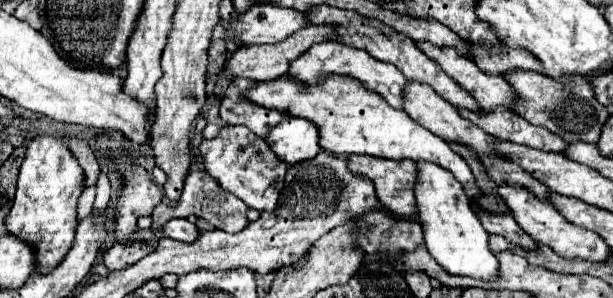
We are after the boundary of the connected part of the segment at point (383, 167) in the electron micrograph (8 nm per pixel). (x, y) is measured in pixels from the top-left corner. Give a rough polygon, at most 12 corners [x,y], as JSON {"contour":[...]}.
{"contour":[[350,155],[378,201],[398,217],[416,215],[412,159]]}

